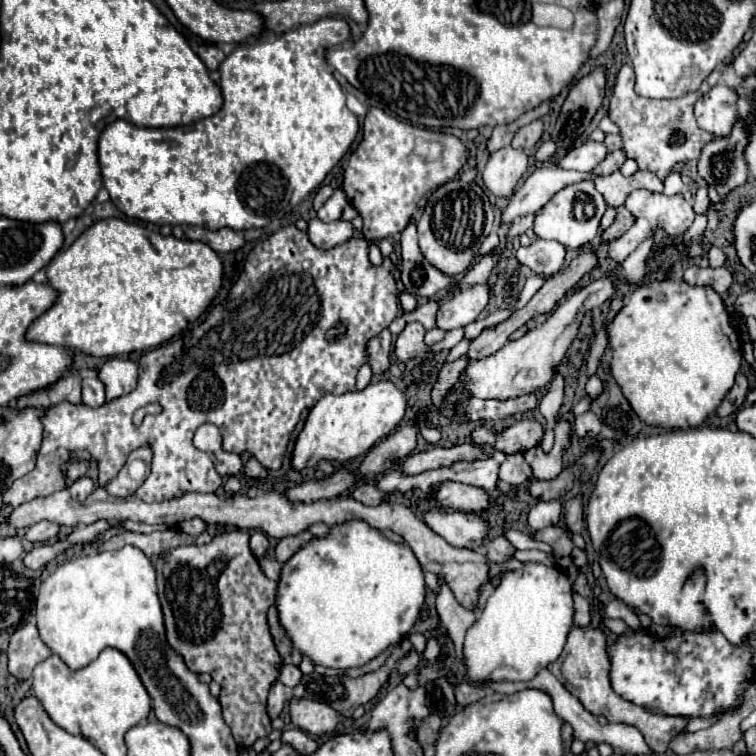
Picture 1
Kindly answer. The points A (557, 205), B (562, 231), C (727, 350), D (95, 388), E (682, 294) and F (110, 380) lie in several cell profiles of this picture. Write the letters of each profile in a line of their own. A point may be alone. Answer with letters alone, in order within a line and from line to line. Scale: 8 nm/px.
A B
C E
D
F

